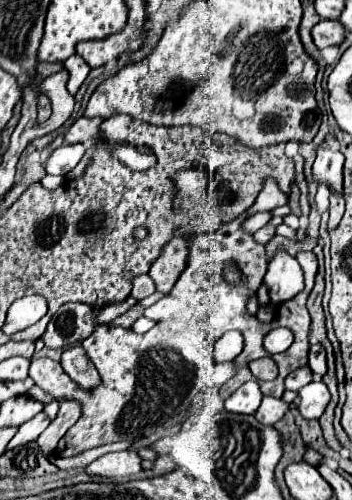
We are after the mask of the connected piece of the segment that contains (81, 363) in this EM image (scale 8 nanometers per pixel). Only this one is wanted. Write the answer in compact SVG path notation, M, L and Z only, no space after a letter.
M72 345L64 349L62 367L82 389L92 389L100 383L100 375L94 363L90 365L90 358L86 355L82 345Z

